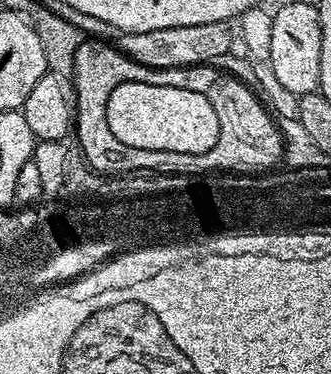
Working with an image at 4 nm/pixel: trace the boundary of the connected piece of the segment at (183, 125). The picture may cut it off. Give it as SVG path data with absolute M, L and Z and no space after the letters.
M122 83L109 93L107 120L113 137L133 149L169 150L170 152L204 155L213 149L218 141L217 113L213 111L208 96L201 91L190 91L169 85L149 85L148 83Z

